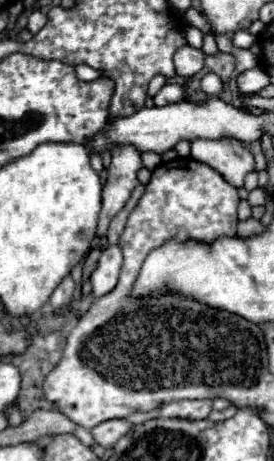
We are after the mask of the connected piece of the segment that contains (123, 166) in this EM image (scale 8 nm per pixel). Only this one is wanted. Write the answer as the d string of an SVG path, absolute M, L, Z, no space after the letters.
M126 145L112 149L112 165L108 169L108 181L102 189L102 209L98 215L98 237L106 237L110 219L126 205L132 189L138 185L136 173L142 167L140 153Z

